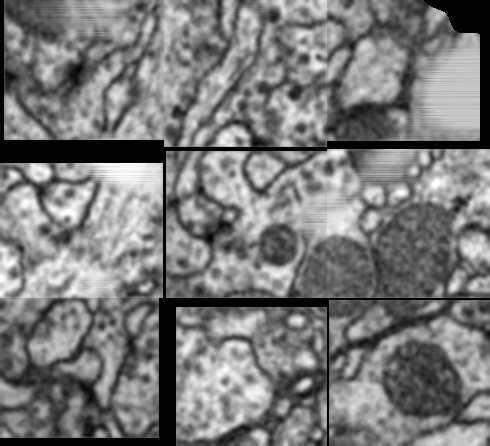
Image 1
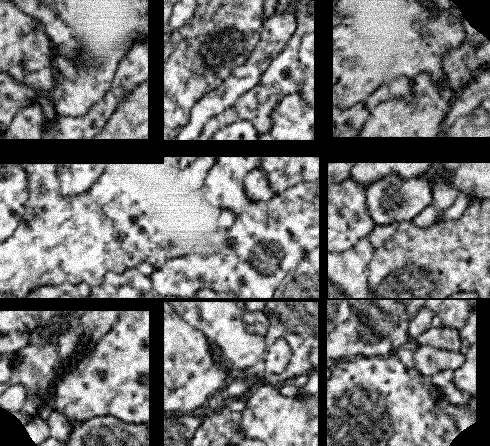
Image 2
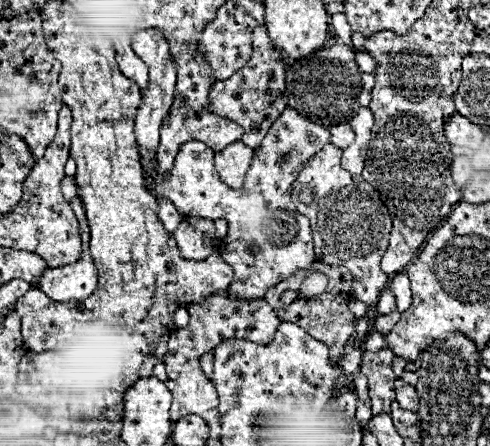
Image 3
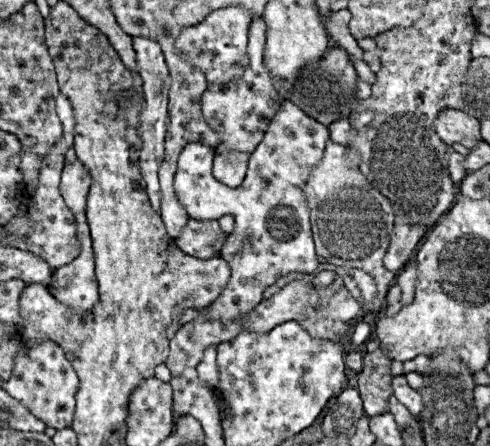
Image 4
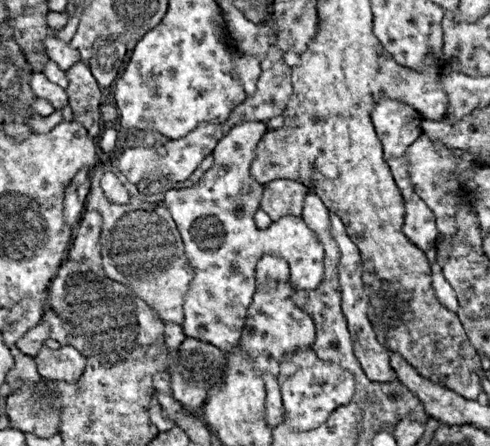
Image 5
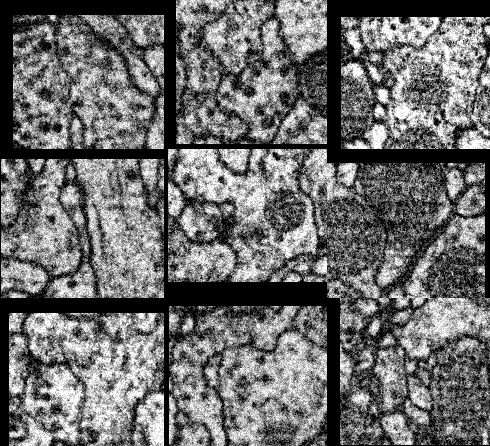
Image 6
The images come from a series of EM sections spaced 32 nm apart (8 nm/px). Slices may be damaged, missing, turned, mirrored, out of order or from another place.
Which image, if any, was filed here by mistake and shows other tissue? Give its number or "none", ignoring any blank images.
none

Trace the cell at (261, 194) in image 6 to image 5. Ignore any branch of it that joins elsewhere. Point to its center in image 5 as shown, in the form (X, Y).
(215, 215)

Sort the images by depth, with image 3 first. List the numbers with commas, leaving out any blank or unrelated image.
3, 6, 1, 4, 5, 2

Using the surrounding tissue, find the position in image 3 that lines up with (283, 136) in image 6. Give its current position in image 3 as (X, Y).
(270, 141)

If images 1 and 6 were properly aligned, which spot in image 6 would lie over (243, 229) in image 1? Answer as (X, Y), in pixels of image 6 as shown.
(248, 213)

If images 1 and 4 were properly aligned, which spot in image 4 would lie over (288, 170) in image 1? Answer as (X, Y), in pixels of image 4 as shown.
(253, 155)

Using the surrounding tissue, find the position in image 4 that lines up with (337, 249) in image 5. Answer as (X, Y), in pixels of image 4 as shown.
(161, 177)

